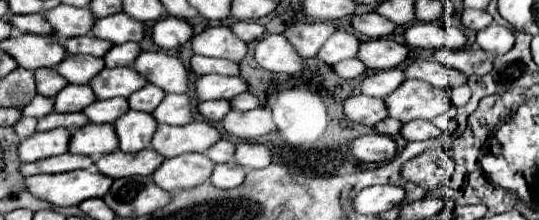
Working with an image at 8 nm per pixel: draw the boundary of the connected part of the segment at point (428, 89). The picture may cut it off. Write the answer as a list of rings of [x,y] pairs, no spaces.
[[[407,79],[391,95],[385,97],[387,115],[403,123],[415,119],[435,119],[447,109],[447,91],[425,81]]]

